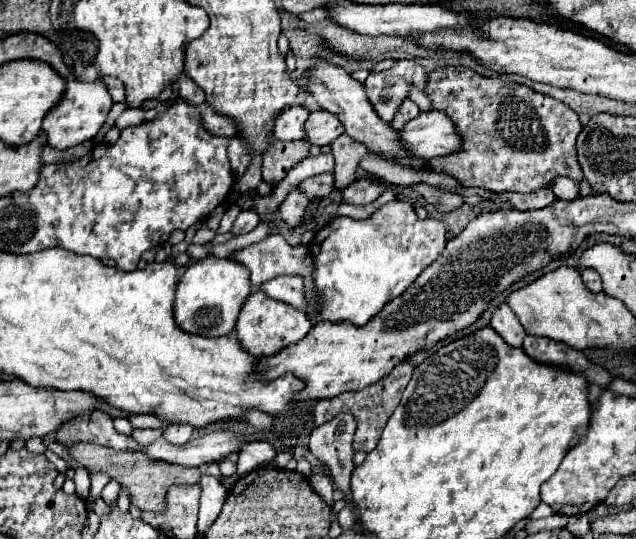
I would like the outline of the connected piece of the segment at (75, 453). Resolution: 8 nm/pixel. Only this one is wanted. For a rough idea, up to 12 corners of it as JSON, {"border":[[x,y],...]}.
{"border":[[66,446],[72,460],[108,474],[140,510],[164,510],[170,484],[196,468],[150,462],[142,450]]}

